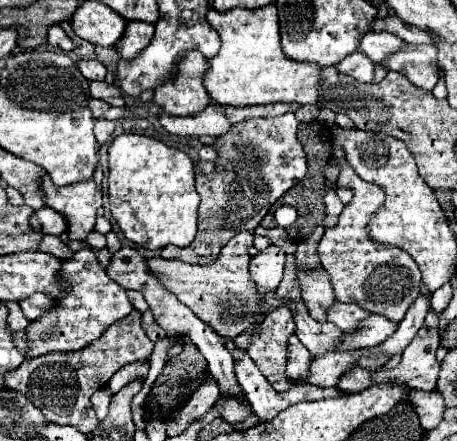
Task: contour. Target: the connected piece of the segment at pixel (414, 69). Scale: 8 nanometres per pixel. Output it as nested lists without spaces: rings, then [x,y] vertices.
[[[405,44],[399,52],[385,58],[383,66],[387,70],[401,72],[407,80],[411,80],[411,84],[423,90],[433,90],[439,80],[433,44]]]

